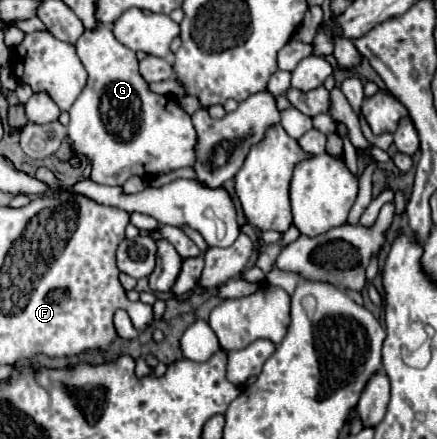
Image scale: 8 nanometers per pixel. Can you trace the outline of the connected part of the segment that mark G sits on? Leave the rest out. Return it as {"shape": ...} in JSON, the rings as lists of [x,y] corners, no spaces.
{"shape":[[[97,21],[95,29],[85,29],[75,49],[89,79],[69,109],[71,121],[67,133],[73,141],[75,155],[91,159],[91,179],[99,185],[123,185],[131,175],[147,175],[149,179],[179,167],[191,167],[197,139],[191,117],[176,100],[149,89],[137,69],[135,51],[121,45],[101,21]]]}

